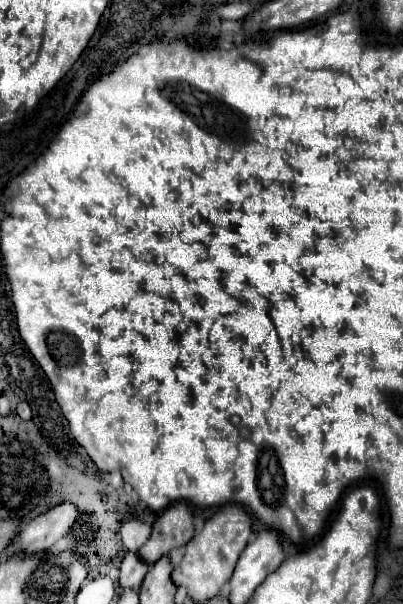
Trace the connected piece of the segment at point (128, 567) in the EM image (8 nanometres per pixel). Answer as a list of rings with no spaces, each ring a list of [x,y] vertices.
[[[127,552],[121,562],[121,588],[139,588],[147,574],[147,568],[147,562],[141,560],[137,552]]]

